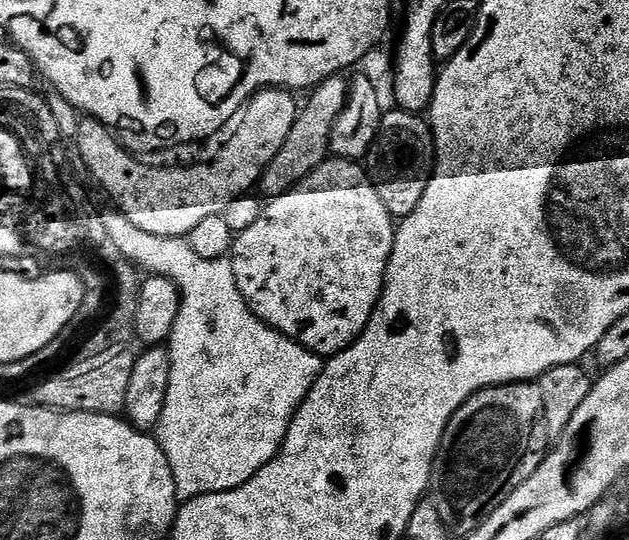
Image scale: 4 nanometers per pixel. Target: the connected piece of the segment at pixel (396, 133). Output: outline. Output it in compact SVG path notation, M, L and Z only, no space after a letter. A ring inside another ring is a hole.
M399 107L381 112L378 131L362 158L362 168L372 180L378 199L386 203L386 211L394 219L409 217L422 199L422 191L434 165L432 126L419 113L411 113Z

